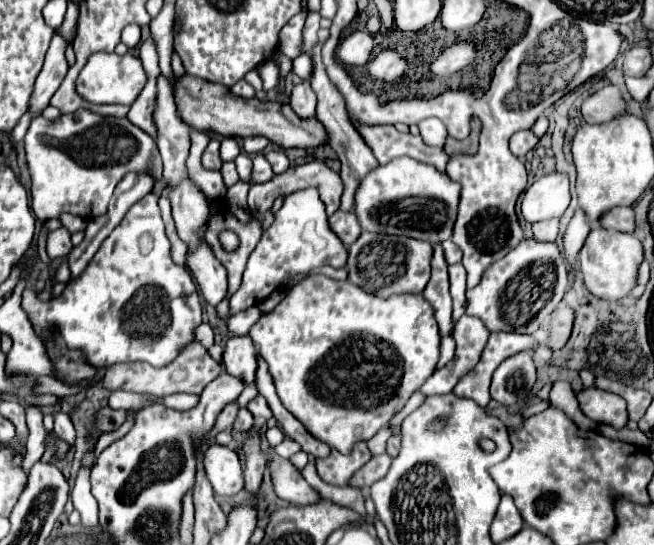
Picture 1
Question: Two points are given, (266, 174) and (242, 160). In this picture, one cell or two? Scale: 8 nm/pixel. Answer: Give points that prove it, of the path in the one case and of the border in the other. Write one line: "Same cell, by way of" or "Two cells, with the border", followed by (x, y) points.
Two cells, with the border (250, 182), (253, 168), (253, 162), (251, 157)

